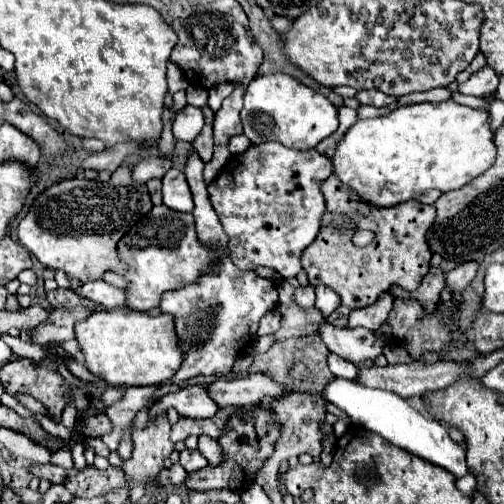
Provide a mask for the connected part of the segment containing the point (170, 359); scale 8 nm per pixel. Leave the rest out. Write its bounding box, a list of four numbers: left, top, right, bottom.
[76,310,182,386]

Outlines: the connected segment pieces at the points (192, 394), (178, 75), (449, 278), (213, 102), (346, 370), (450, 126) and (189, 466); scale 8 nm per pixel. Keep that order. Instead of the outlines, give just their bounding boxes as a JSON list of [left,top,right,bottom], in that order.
[[148,386,218,422],[168,64,188,94],[446,262,478,296],[208,82,235,111],[328,354,358,378],[332,100,496,208],[180,450,208,472]]

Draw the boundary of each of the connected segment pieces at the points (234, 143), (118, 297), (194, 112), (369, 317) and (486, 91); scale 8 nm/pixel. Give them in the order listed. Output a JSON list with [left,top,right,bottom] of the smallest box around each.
[[228,134,250,154],[80,280,126,308],[172,106,204,142],[348,292,394,332],[458,66,498,96]]

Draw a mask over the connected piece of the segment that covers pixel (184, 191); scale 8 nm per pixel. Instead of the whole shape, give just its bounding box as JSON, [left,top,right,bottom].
[162,168,194,212]

